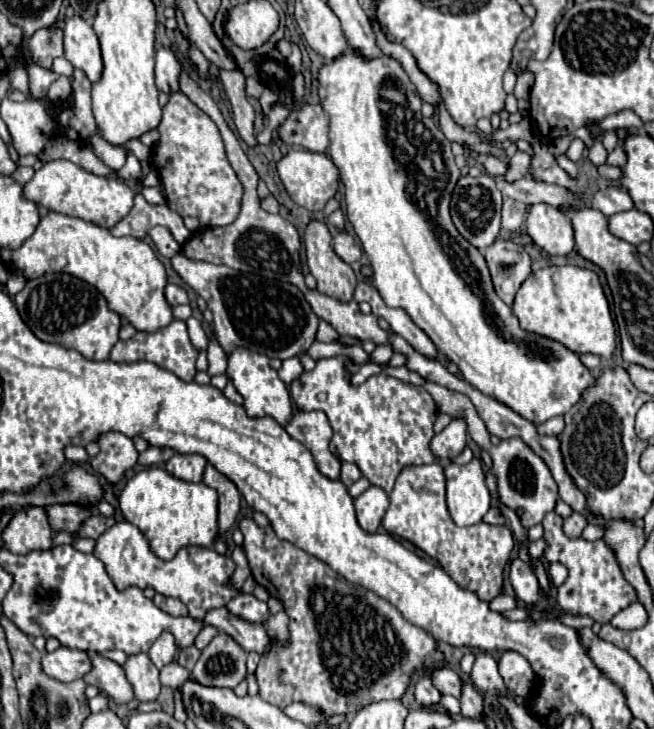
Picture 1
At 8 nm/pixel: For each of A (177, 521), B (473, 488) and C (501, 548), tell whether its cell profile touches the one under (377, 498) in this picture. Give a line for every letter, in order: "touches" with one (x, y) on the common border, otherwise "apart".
A: apart
B: apart
C: touches (385, 512)

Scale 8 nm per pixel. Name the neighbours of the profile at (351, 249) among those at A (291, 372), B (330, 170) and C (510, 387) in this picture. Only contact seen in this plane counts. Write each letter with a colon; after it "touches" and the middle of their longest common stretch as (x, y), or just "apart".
A: apart
B: apart
C: touches (361, 245)

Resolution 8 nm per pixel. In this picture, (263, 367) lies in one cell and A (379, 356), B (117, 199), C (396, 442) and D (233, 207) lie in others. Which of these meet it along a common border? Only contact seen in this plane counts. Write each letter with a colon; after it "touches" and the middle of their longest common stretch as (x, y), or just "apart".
A: apart
B: apart
C: touches (290, 397)
D: apart

